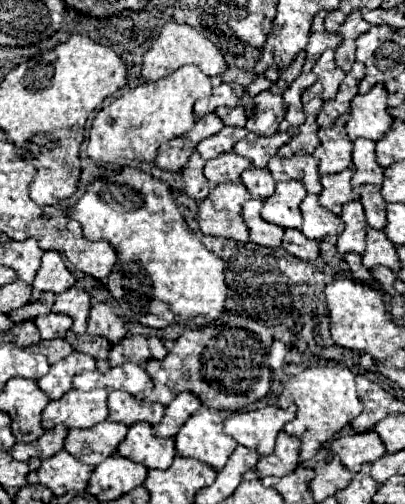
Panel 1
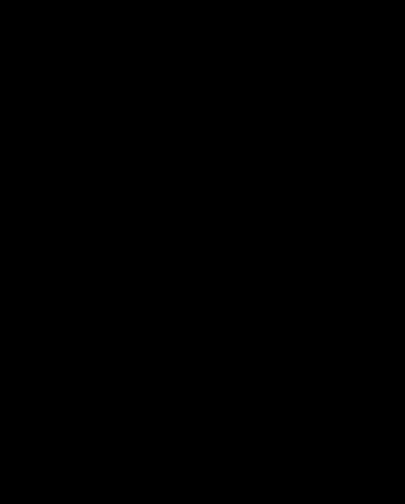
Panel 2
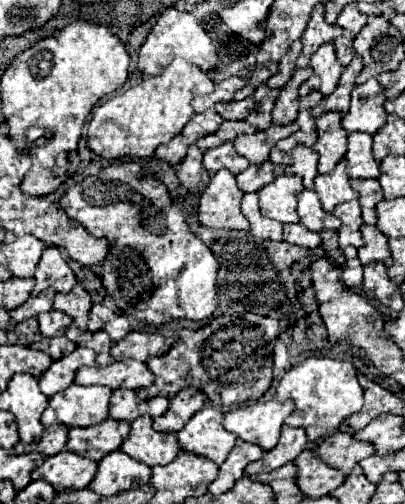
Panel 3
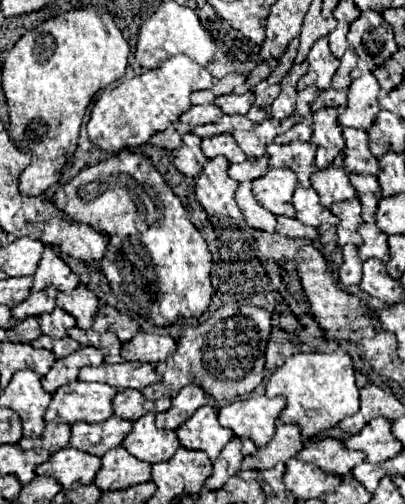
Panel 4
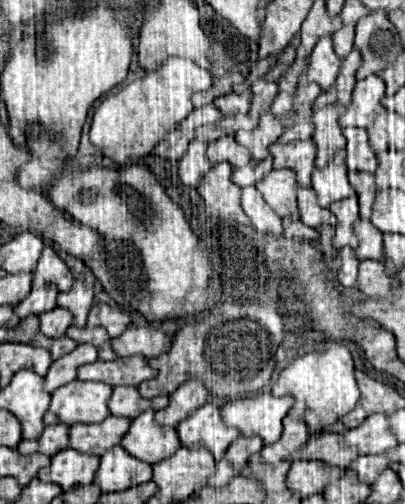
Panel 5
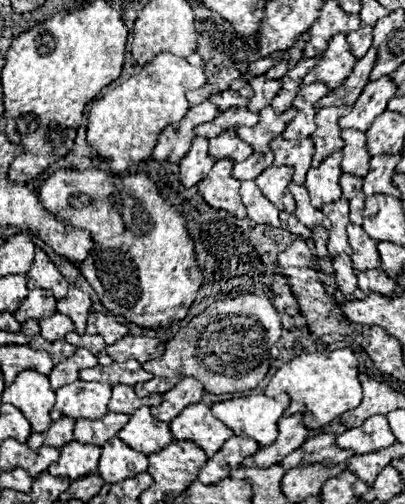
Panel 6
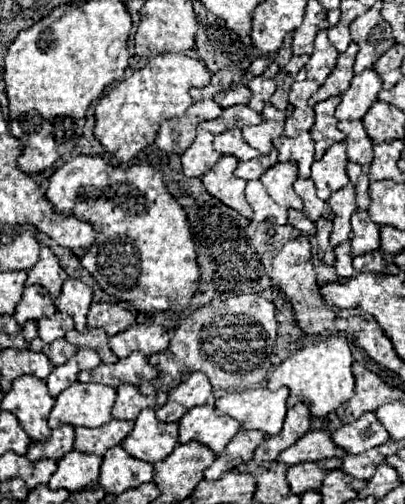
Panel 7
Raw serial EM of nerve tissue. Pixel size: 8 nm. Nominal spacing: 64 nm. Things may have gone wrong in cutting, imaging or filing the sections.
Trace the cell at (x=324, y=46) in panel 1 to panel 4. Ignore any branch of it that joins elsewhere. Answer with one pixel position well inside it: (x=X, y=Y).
(x=313, y=27)

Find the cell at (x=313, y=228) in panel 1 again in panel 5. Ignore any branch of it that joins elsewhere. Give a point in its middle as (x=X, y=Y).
(x=311, y=214)

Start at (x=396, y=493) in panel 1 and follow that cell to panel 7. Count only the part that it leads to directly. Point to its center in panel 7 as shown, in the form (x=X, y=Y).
(x=386, y=479)

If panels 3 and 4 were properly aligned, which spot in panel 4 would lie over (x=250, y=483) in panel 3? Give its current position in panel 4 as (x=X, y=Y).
(x=244, y=482)

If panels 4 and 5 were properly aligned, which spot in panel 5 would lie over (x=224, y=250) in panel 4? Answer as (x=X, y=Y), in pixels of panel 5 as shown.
(x=230, y=257)

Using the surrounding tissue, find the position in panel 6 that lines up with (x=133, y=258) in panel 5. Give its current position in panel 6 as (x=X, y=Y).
(x=130, y=272)

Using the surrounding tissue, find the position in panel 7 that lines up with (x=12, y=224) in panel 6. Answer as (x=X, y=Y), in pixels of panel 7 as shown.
(x=19, y=222)

